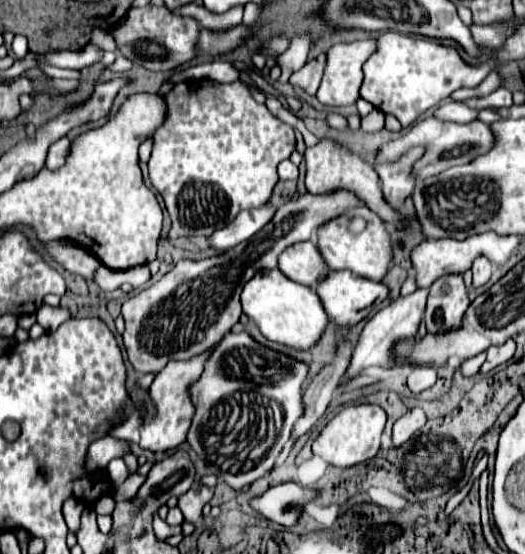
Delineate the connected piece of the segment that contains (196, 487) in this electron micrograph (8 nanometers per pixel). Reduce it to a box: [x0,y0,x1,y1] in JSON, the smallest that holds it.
[178,483,214,523]

